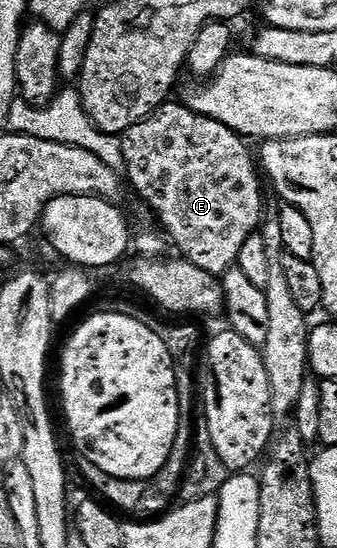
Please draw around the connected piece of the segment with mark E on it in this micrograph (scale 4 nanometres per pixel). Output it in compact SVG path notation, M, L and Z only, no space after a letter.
M175 100L168 101L159 107L154 114L143 121L133 124L133 128L126 131L121 136L123 146L123 156L125 164L125 176L129 178L129 182L133 189L140 194L142 205L146 206L152 215L154 213L159 217L162 233L169 239L170 245L176 246L178 253L183 261L193 264L197 268L201 268L201 272L209 272L216 276L222 276L232 266L236 265L241 252L241 244L245 244L245 240L249 240L249 236L256 233L260 229L261 223L265 217L263 211L263 186L261 181L261 172L257 167L256 159L253 157L253 150L250 150L248 143L244 141L235 131L225 128L225 124L221 124L212 118L206 118L194 112L186 106L186 104L175 103Z

